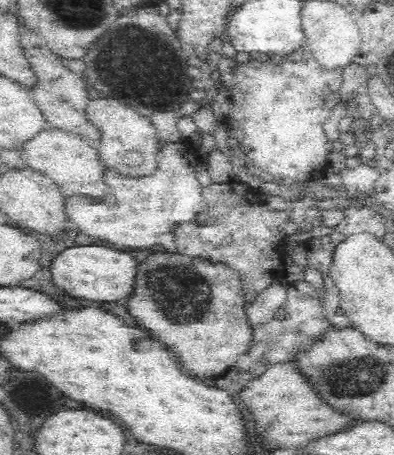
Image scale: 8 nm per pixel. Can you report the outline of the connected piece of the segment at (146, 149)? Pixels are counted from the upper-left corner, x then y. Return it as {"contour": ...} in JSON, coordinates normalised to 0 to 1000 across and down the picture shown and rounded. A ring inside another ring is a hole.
{"contour":[[[239,220],[223,233],[221,246],[228,270],[249,277],[259,290],[251,343],[266,369],[294,369],[305,382],[330,378],[345,391],[365,391],[396,378],[401,347],[419,314],[404,297],[404,286],[376,268],[378,259],[345,251],[335,237],[294,220]]]}

